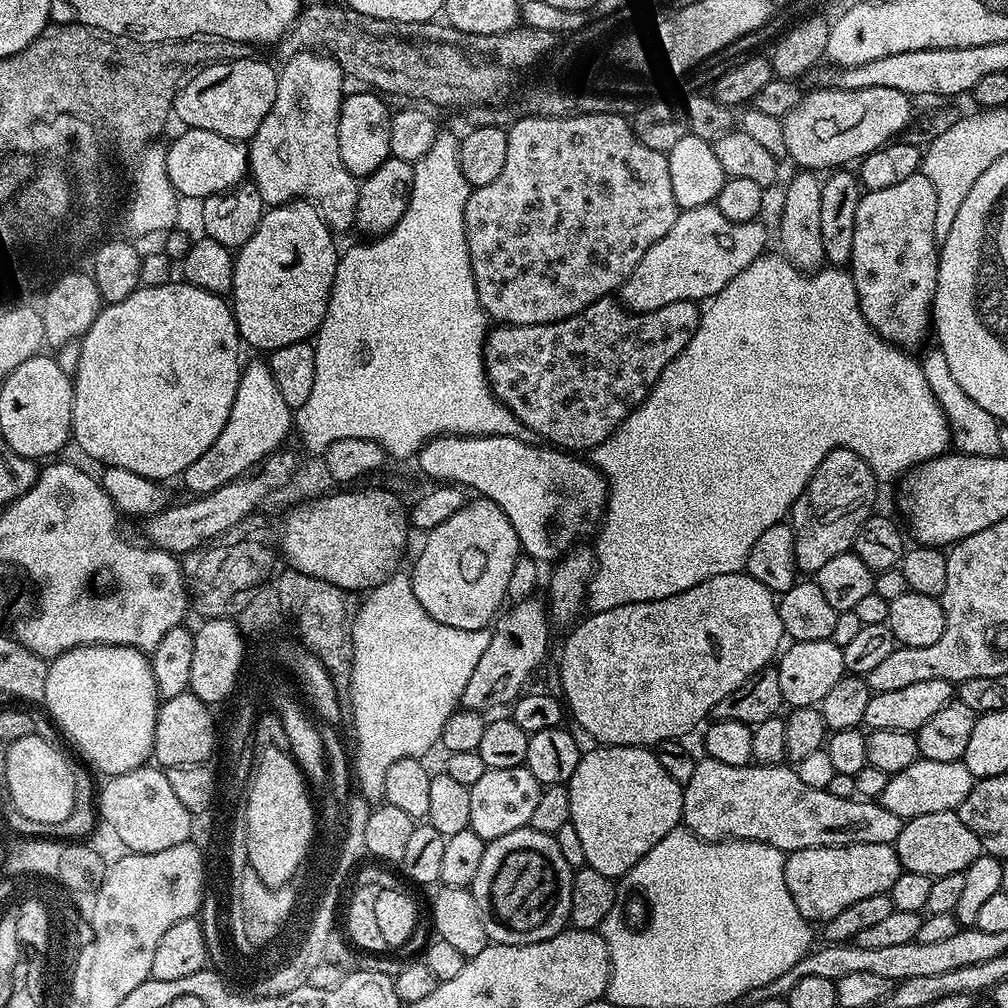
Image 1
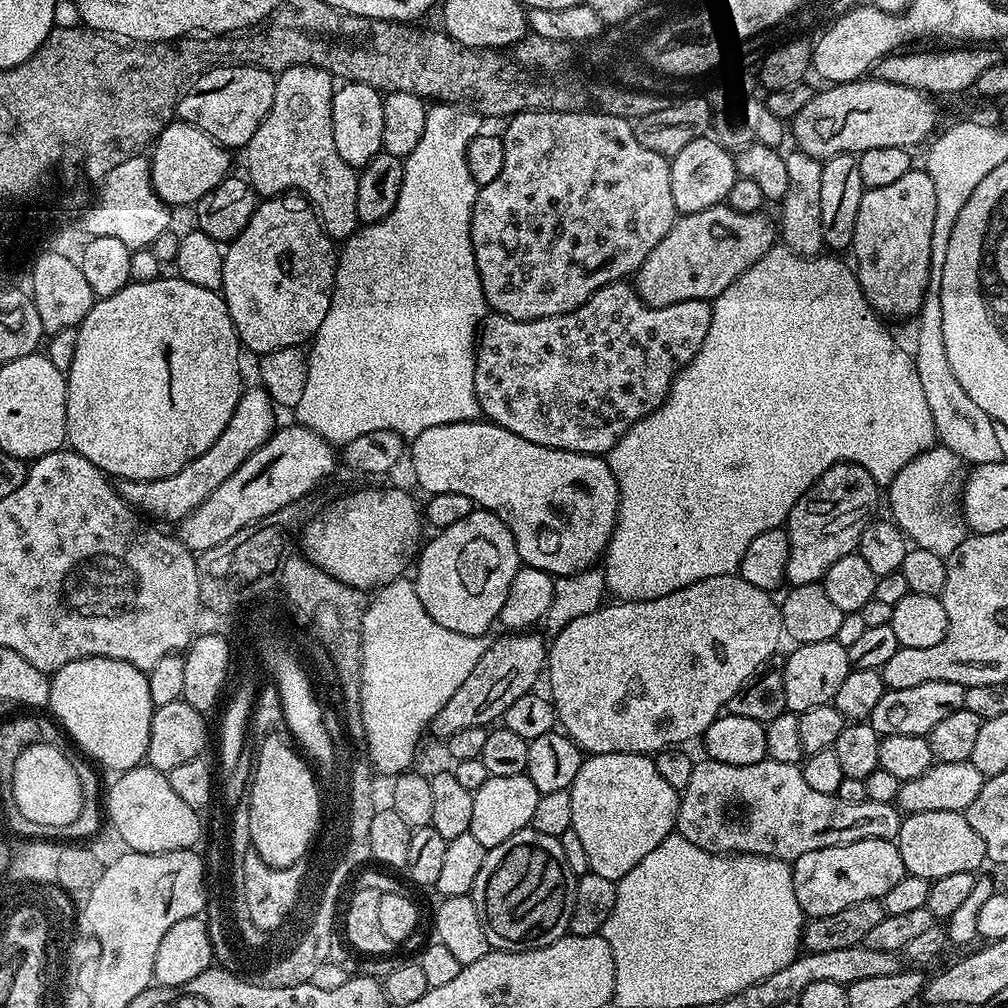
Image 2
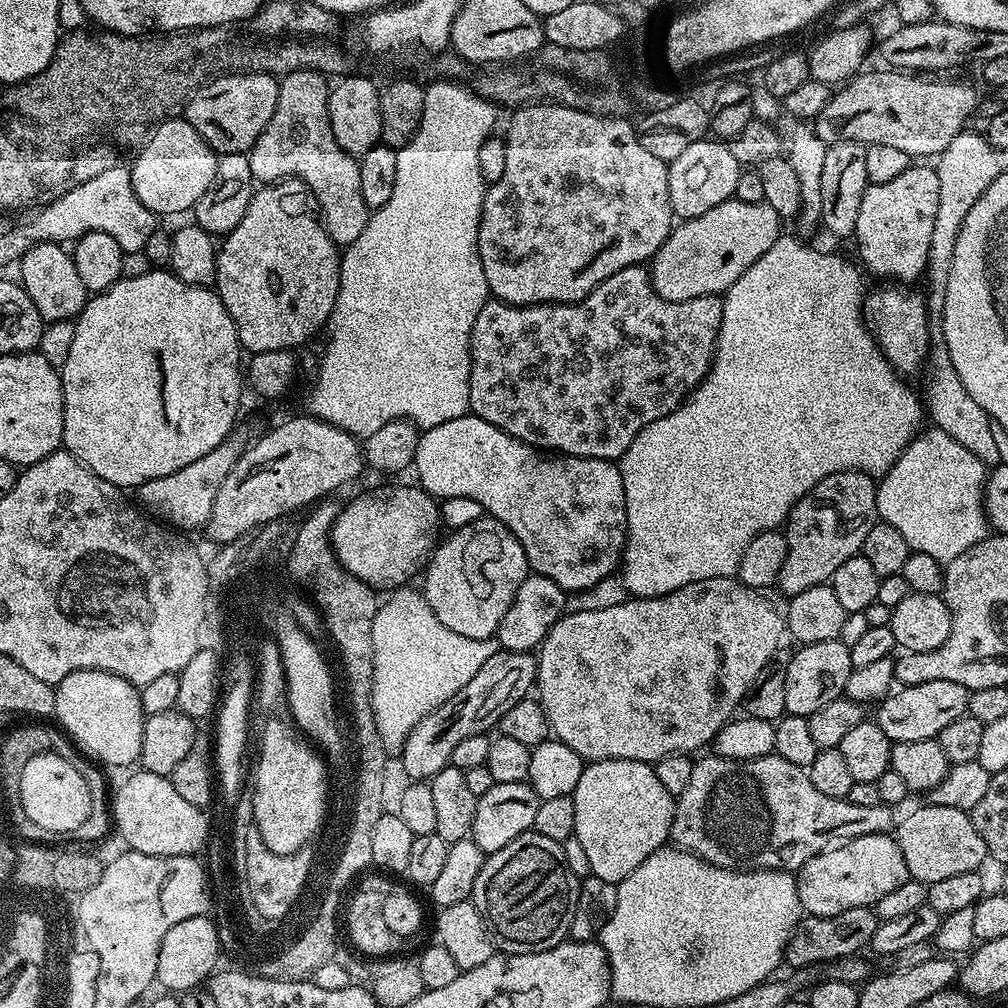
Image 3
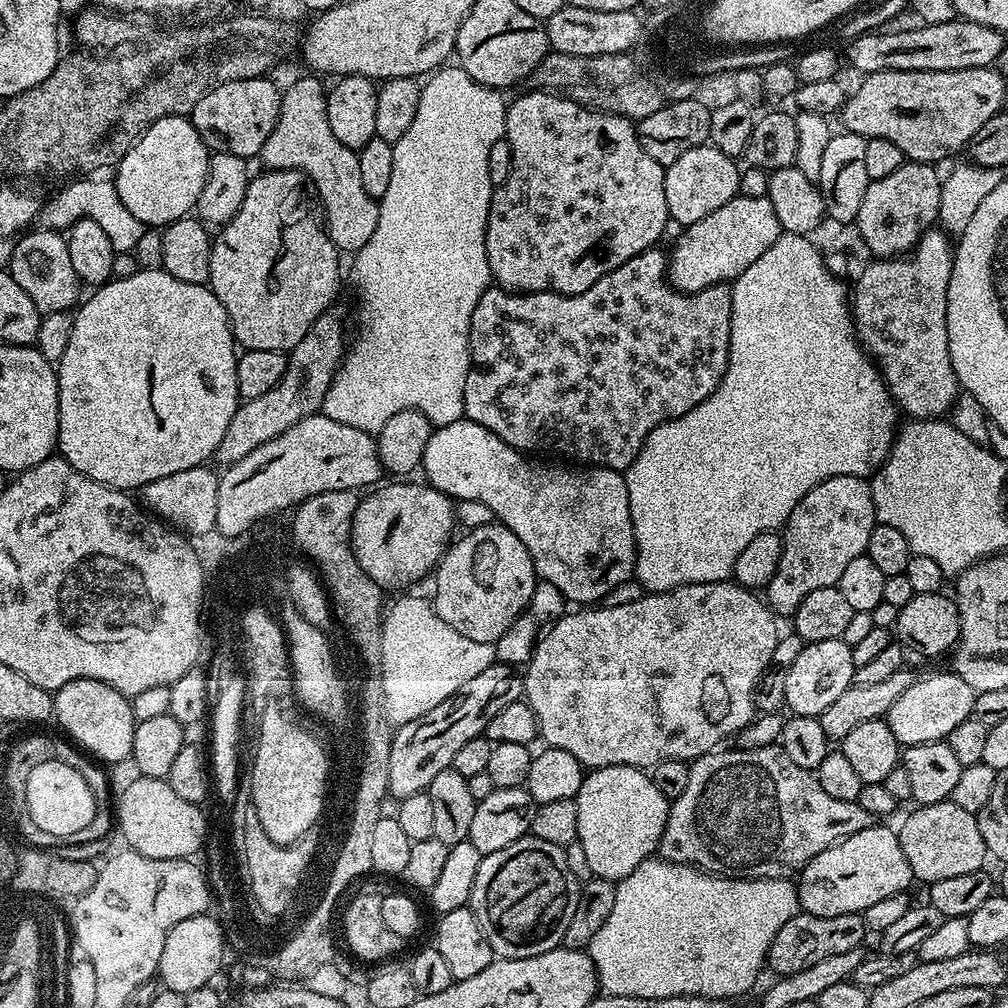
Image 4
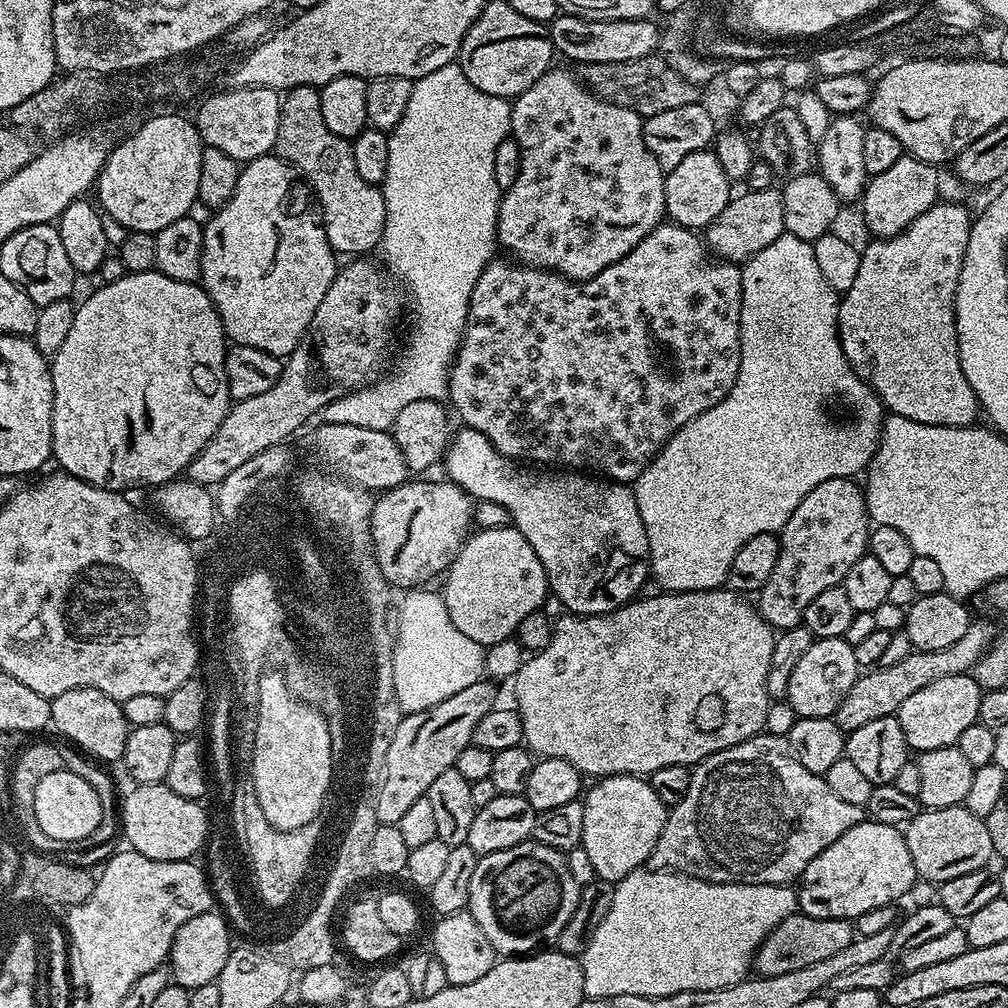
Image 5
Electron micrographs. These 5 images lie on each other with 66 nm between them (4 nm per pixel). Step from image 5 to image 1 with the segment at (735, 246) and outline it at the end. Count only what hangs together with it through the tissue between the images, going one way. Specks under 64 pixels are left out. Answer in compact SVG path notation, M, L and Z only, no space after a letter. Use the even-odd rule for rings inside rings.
M715 203L696 204L692 208L684 208L677 215L674 226L646 254L642 254L642 262L634 266L632 273L626 278L626 282L618 289L618 299L630 312L653 312L662 306L670 306L674 302L691 300L693 302L704 302L724 289L750 262L754 262L759 256L765 255L768 244L768 232L760 225L759 219L751 220L745 224L734 222L726 218L716 208Z

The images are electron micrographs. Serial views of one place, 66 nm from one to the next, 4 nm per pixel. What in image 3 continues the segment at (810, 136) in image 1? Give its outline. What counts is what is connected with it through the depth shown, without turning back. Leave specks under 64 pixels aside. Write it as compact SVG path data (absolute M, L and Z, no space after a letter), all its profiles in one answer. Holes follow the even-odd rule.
M869 70L861 71L859 74L852 77L843 86L837 87L831 93L829 101L826 102L825 109L818 113L814 119L814 127L818 138L827 146L836 143L852 142L862 145L877 144L878 146L894 146L898 150L906 150L909 158L916 156L932 156L931 158L939 157L942 150L946 150L946 146L950 146L950 142L954 142L954 138L959 132L965 131L969 127L968 119L976 112L976 107L979 109L982 104L981 93L976 93L976 88L972 84L963 84L960 80L952 82L942 82L940 78L929 78L924 74L913 74L903 70L883 70L884 72L868 72Z

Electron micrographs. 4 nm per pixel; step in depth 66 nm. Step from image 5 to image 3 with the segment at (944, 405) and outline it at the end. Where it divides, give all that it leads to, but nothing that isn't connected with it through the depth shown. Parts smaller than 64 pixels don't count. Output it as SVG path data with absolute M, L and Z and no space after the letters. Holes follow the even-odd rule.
M880 286L864 297L864 322L884 356L901 374L916 372L925 367L930 355L933 325L928 318L928 302L923 291L911 292L908 286Z

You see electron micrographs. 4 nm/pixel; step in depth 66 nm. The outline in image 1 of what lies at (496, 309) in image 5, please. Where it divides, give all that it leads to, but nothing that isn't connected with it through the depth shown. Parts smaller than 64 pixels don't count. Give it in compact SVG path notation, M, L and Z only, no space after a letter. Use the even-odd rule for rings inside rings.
M605 298L595 300L593 304L586 306L586 310L558 322L522 326L521 328L513 324L496 326L493 327L493 332L491 329L484 338L484 373L488 376L488 384L492 387L492 392L497 400L512 411L514 418L518 418L518 422L524 425L529 433L533 432L534 435L541 436L541 438L536 438L561 450L580 450L576 448L591 450L605 440L626 419L628 413L633 412L648 397L648 390L654 386L654 382L662 374L662 370L666 370L666 366L670 362L674 362L674 358L678 358L678 354L682 354L682 350L688 345L690 338L694 338L700 325L700 313L701 309L691 300L674 302L670 306L662 306L653 312L634 313L628 311L619 299Z

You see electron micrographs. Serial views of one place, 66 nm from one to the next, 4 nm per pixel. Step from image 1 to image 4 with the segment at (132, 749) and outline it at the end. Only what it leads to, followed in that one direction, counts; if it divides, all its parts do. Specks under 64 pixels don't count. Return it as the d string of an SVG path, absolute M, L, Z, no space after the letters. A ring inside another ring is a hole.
M97 680L70 682L54 693L54 716L69 732L67 735L97 761L109 760L116 764L119 760L127 761L131 757L136 719L129 697L123 696L118 690Z

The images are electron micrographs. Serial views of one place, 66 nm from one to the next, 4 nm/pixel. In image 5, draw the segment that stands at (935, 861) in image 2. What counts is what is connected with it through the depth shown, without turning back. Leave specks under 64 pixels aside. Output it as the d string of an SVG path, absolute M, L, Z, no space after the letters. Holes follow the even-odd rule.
M955 804L949 808L924 808L907 822L903 829L904 841L910 850L910 858L914 862L914 870L921 881L933 880L933 885L940 885L950 878L959 878L962 874L970 874L970 870L989 867L994 853L990 842L990 830L985 817L976 816L961 805Z

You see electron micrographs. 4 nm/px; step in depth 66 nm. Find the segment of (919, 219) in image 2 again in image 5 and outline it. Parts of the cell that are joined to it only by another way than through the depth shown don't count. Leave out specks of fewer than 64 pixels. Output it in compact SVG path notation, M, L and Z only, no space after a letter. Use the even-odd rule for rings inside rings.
M906 154L898 158L890 170L871 177L863 188L862 199L858 204L871 235L876 238L897 236L910 226L910 222L914 222L914 218L926 214L926 210L937 204L940 180L936 172L933 165Z

